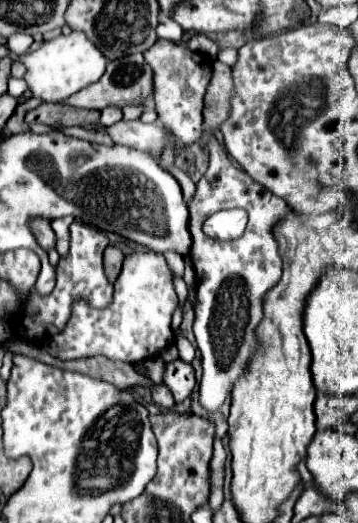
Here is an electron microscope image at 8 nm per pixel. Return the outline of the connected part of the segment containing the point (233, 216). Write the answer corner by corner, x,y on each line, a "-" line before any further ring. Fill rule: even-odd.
232,209
232,211
218,211
205,221
203,232
214,239
238,239
246,227
246,211

